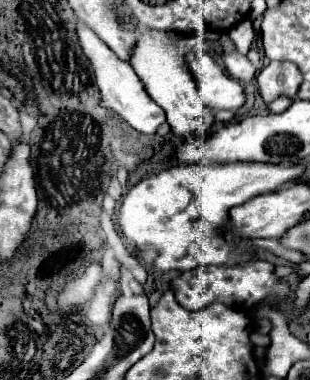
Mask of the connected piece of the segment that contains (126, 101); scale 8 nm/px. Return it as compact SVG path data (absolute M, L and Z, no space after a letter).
M78 22L78 38L80 46L84 48L84 54L90 58L90 64L96 74L96 84L102 92L102 104L114 112L118 112L134 130L142 134L156 134L158 126L166 122L166 114L156 102L152 102L150 94L146 94L146 88L142 86L142 80L134 72L134 68L126 62L122 62L88 26Z

